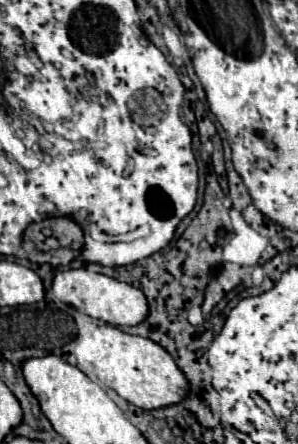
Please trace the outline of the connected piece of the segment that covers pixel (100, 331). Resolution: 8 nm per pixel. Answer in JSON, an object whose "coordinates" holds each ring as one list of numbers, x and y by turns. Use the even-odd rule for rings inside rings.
{"coordinates":[[99,326,89,336,77,340,75,346,77,368,93,382,115,390,121,398,137,408,153,410,177,404,187,394,187,380,177,368,175,360,153,340,125,334,115,326]]}

